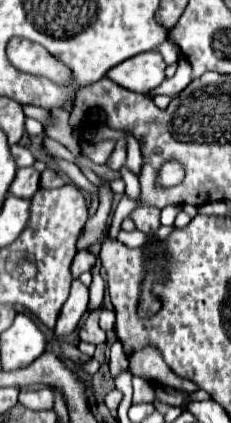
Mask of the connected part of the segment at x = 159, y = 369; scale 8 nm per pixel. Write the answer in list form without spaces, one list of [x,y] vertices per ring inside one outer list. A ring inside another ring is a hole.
[[[146,348],[146,350],[136,352],[130,358],[130,370],[132,370],[132,374],[142,376],[146,380],[152,380],[154,384],[160,384],[160,386],[170,386],[170,388],[176,388],[182,392],[198,390],[198,388],[194,388],[194,384],[190,380],[176,376],[166,366],[166,362],[162,360],[162,356],[156,348]]]

